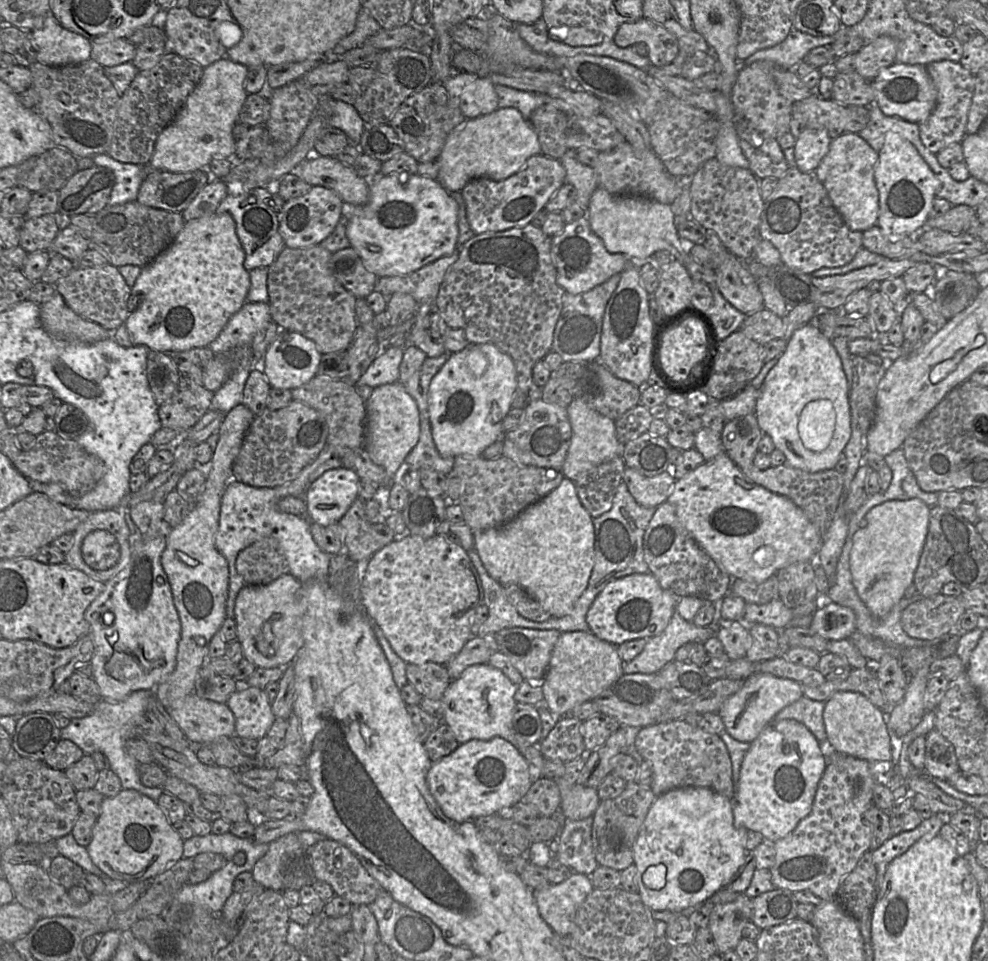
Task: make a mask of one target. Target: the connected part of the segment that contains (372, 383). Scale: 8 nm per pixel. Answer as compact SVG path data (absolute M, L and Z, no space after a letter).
M403 347L382 350L356 384L375 388L379 385L397 382L403 351Z

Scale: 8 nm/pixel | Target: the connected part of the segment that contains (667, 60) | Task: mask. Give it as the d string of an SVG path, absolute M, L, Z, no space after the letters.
M641 18L639 20L623 23L618 28L614 43L619 47L629 47L643 42L648 47L648 55L651 64L662 67L671 64L678 55L678 39L669 33L662 25Z

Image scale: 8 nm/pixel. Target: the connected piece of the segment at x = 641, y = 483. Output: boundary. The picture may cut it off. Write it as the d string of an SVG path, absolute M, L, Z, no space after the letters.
M625 465L623 481L638 504L644 507L658 507L667 500L676 479L669 467L667 471L649 477Z

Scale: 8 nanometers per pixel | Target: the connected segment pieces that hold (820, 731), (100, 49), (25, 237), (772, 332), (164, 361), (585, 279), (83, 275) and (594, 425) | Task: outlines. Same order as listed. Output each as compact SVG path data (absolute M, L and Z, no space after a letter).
M802 696L794 703L783 708L773 720L793 719L804 724L819 742L827 739L823 721L825 702Z
M115 38L103 43L92 43L91 58L103 67L132 62L136 46L126 38Z
M52 214L26 218L20 233L19 246L27 253L36 250L49 250L61 225L61 221Z
M766 308L746 316L738 330L762 345L783 338L785 332L782 318Z
M149 351L146 372L150 390L160 406L178 389L180 373L168 355L158 351Z
M588 218L565 223L561 233L551 238L551 257L557 270L557 283L570 294L581 294L604 283L628 265L637 266L637 260L629 260L623 254L610 253L603 240L591 229Z
M109 263L101 267L74 267L65 277L58 280L55 290L64 298L69 308L86 320L95 322L111 332L125 324L129 314L127 301L131 288L118 268Z
M584 394L581 397L573 398L567 406L567 412L572 427L572 437L562 468L564 477L575 482L582 476L582 472L587 472L616 456L623 456L624 444L617 438L615 420L596 411L591 404L590 395Z

